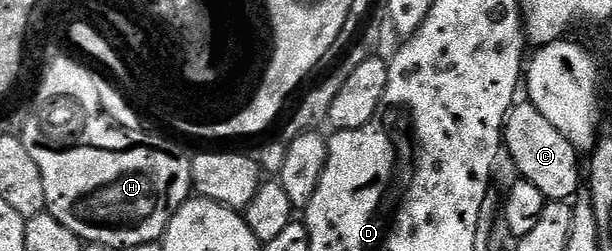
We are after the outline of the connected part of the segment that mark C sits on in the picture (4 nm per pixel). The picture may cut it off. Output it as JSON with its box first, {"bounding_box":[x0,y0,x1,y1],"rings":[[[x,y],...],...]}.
{"bounding_box":[503,100,580,202],"rings":[[[523,100],[511,107],[503,127],[503,145],[506,157],[508,154],[512,164],[519,169],[518,177],[529,180],[529,184],[538,188],[548,200],[567,202],[580,193],[580,155],[573,144],[569,144],[569,140],[565,140],[565,136],[561,136],[561,132],[557,132],[557,128],[553,128],[553,124],[549,124],[549,120],[545,120],[545,116],[541,116],[541,112],[537,112],[530,101]]]}

